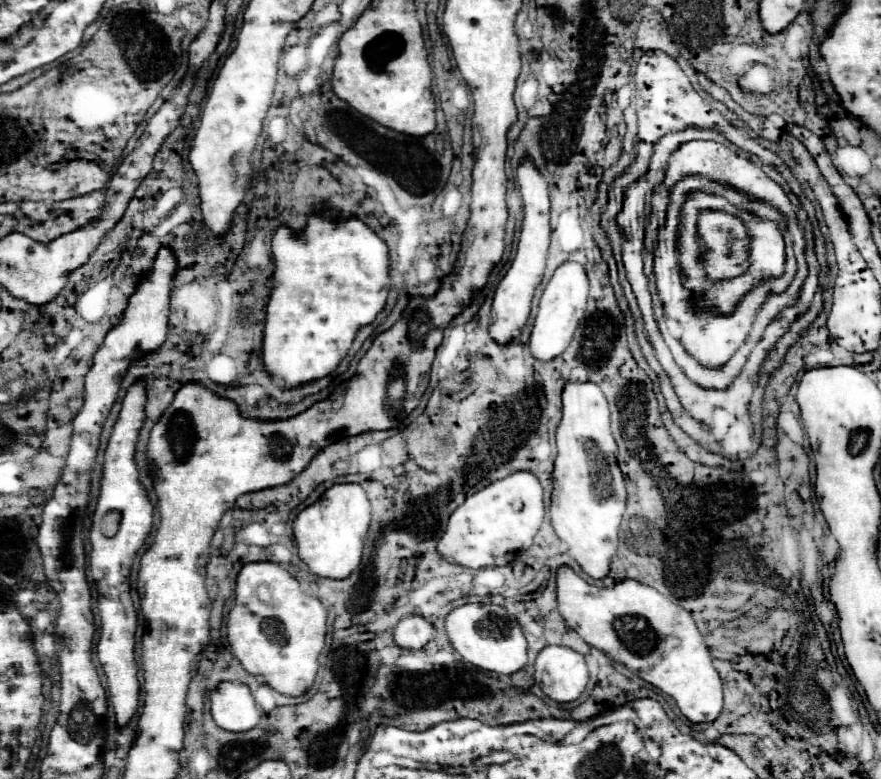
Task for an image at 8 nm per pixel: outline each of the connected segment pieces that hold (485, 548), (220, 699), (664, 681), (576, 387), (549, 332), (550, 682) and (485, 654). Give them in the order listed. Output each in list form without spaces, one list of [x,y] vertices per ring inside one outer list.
[[[517,471],[483,487],[451,513],[447,529],[437,543],[437,553],[447,563],[469,569],[509,565],[519,553],[531,547],[543,515],[543,489],[539,479],[533,473]]]
[[[223,681],[211,691],[211,713],[215,723],[227,731],[249,731],[261,717],[249,687],[235,681]]]
[[[561,565],[557,569],[557,605],[567,625],[591,647],[605,651],[637,677],[671,695],[689,721],[703,723],[719,717],[723,689],[709,649],[693,617],[657,589],[633,579],[617,581],[613,587],[597,587],[581,579],[571,567]]]
[[[567,381],[565,387],[563,387],[563,417],[557,425],[557,459],[555,459],[555,465],[553,465],[553,473],[551,473],[551,479],[553,479],[553,495],[551,495],[551,507],[549,507],[549,515],[551,515],[551,525],[555,529],[555,533],[559,535],[559,539],[563,539],[567,543],[567,547],[573,547],[575,551],[575,561],[581,563],[581,569],[593,577],[593,579],[603,579],[607,573],[609,573],[609,565],[611,565],[611,559],[617,551],[617,531],[619,531],[619,523],[621,523],[621,517],[625,513],[625,479],[619,471],[619,465],[617,465],[617,443],[611,435],[611,429],[609,429],[609,405],[607,405],[607,399],[601,391],[601,387],[597,383],[591,383],[591,381]]]
[[[567,261],[553,273],[553,277],[549,279],[549,283],[541,295],[539,309],[537,309],[537,315],[533,321],[533,331],[531,331],[531,339],[529,339],[529,353],[533,359],[551,361],[567,349],[579,321],[585,315],[587,291],[589,291],[589,281],[587,281],[587,275],[585,275],[585,269],[581,263]]]
[[[547,645],[535,659],[535,683],[553,701],[579,699],[589,683],[583,655],[563,645]]]
[[[481,603],[461,605],[447,615],[445,631],[455,651],[465,661],[481,669],[511,675],[523,669],[527,663],[527,639],[521,631],[521,625],[499,605],[481,605]]]

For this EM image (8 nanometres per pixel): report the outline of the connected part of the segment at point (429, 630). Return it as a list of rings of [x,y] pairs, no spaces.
[[[407,615],[395,627],[395,643],[403,649],[421,649],[433,639],[433,625],[421,615]]]

